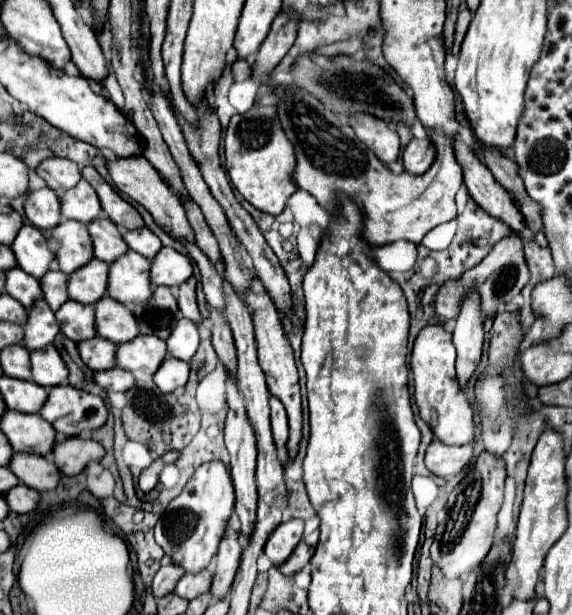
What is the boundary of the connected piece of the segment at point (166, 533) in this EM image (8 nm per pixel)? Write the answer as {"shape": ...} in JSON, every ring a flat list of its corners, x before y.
{"shape":[[219,460,205,462,189,478,183,492,169,502,165,514,155,524,155,540,175,564,185,568,185,572,199,572,207,568,217,554,231,512,233,480,229,478,229,468]]}

